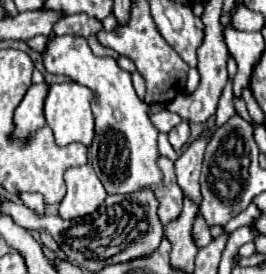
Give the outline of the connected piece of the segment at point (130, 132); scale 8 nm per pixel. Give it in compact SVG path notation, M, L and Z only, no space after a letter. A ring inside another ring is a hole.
M52 36L42 52L42 64L50 74L64 74L94 92L92 114L96 134L90 146L90 162L108 194L130 194L138 188L150 188L162 180L156 164L158 130L148 118L148 106L136 96L130 74L124 72L114 58L98 58L92 54L82 36Z

